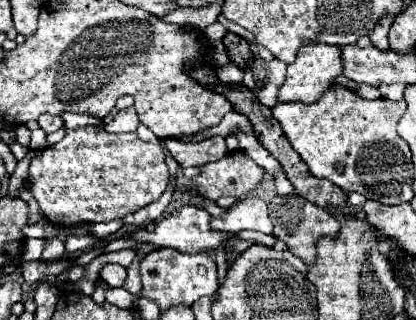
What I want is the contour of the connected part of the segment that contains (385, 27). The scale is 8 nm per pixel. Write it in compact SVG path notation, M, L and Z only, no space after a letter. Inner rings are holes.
M381 17L379 25L375 27L375 31L371 33L371 41L377 49L383 49L387 51L389 49L389 43L387 43L387 33L389 33L389 27L393 23L393 17Z

